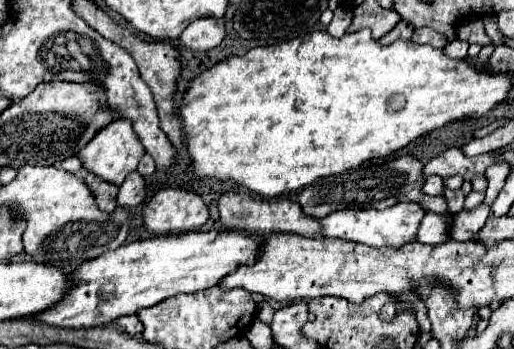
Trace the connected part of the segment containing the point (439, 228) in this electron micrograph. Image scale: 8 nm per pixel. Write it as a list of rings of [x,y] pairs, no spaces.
[[[427,212],[425,220],[421,220],[421,228],[417,232],[417,240],[423,244],[437,244],[451,238],[451,226],[453,226],[453,214],[435,214]]]

